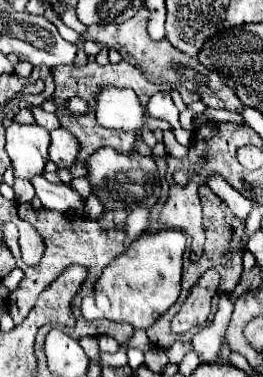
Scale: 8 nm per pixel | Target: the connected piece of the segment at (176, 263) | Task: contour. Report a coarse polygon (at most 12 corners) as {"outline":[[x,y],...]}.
{"outline":[[141,233],[81,303],[147,329],[179,299],[185,237]]}

